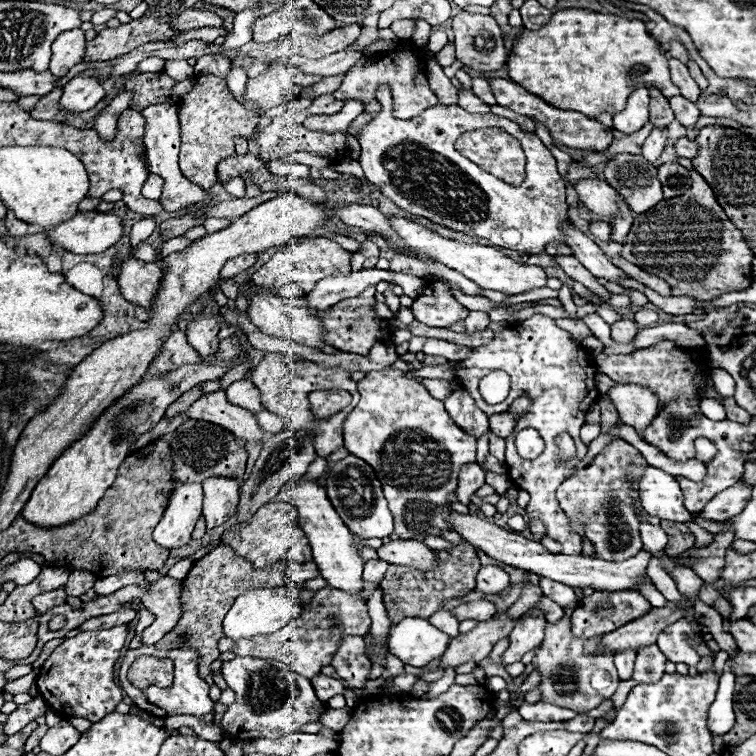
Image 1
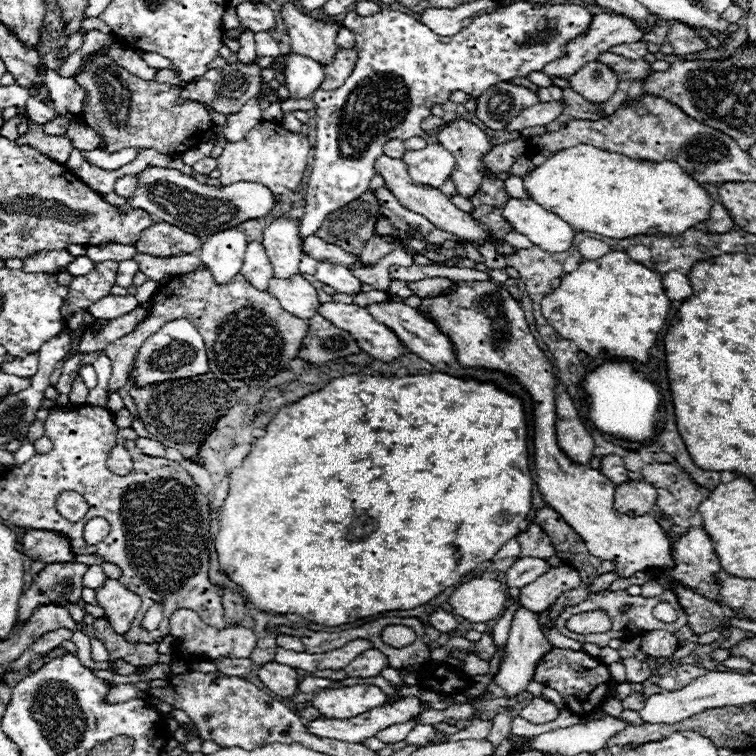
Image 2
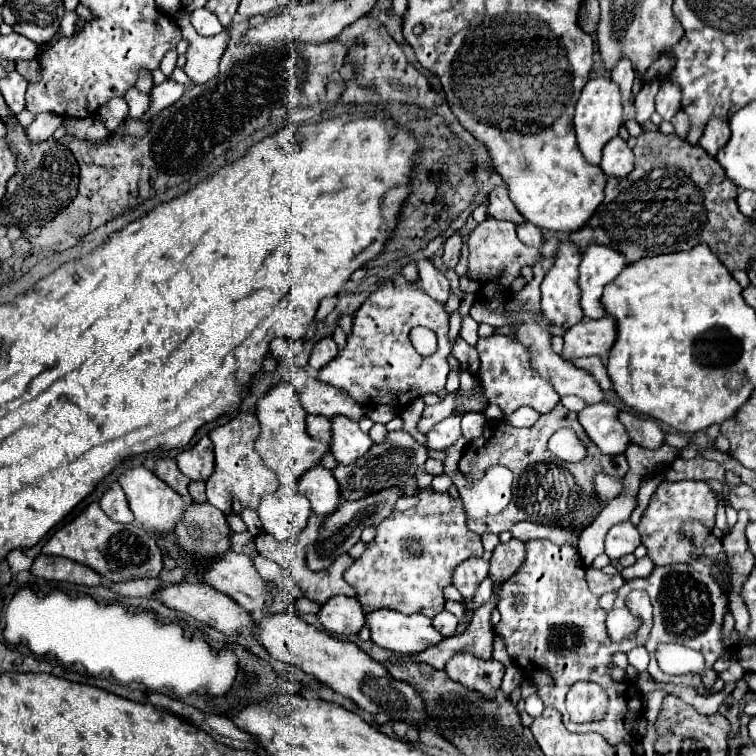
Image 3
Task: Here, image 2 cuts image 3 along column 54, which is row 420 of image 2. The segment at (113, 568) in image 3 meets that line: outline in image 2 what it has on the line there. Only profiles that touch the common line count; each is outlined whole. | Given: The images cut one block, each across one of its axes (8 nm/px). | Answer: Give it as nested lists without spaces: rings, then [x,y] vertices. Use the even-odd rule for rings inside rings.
[[[460,282],[460,288],[456,294],[440,296],[440,298],[424,298],[422,306],[418,310],[430,312],[430,318],[452,338],[452,344],[456,346],[456,358],[464,368],[484,368],[484,370],[498,370],[506,376],[514,378],[532,398],[532,420],[534,420],[534,466],[536,466],[536,484],[546,500],[546,504],[560,512],[560,516],[576,530],[576,534],[586,542],[592,556],[600,560],[616,560],[616,572],[620,578],[630,578],[632,574],[644,570],[644,568],[662,568],[670,570],[674,566],[674,558],[670,554],[670,542],[660,524],[652,516],[628,516],[614,510],[614,490],[616,484],[610,482],[602,472],[572,462],[556,440],[556,408],[554,408],[554,382],[556,376],[552,372],[552,364],[544,356],[544,352],[538,348],[534,336],[530,334],[530,328],[526,324],[524,312],[520,304],[510,296],[510,292],[502,286],[496,286],[494,282]]]

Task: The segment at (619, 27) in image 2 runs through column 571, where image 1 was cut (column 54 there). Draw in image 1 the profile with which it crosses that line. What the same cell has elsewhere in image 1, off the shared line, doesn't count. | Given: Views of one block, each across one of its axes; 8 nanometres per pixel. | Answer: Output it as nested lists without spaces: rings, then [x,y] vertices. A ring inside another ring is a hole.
[[[82,30],[62,32],[60,38],[52,44],[52,60],[50,60],[50,72],[54,76],[66,76],[68,70],[80,62],[84,62],[86,52],[86,40]]]

